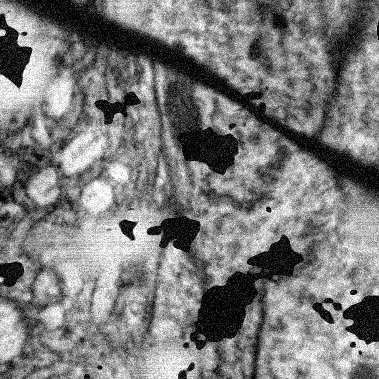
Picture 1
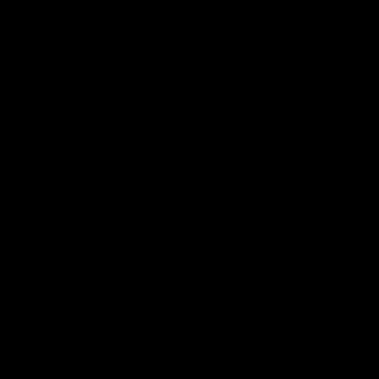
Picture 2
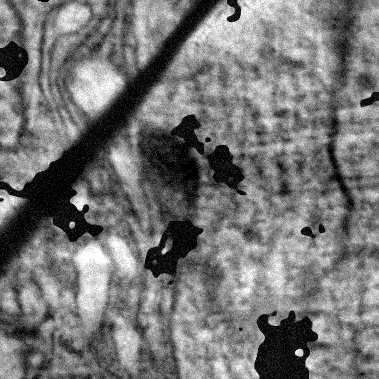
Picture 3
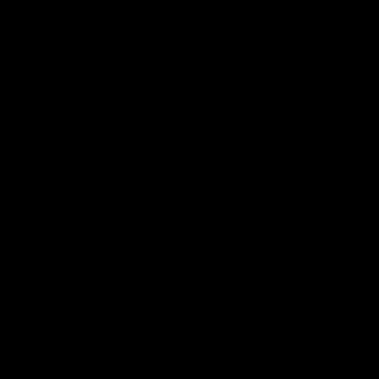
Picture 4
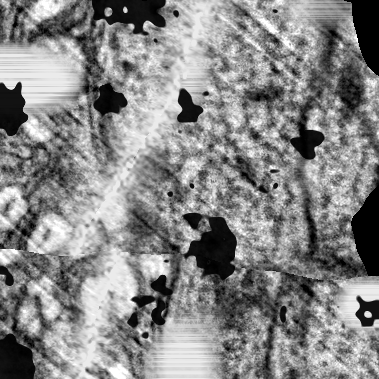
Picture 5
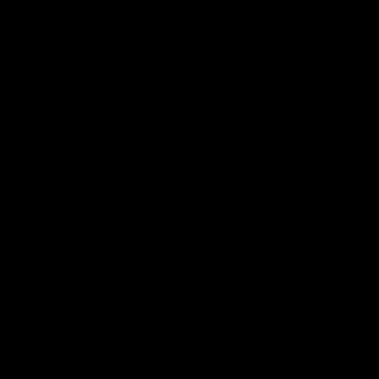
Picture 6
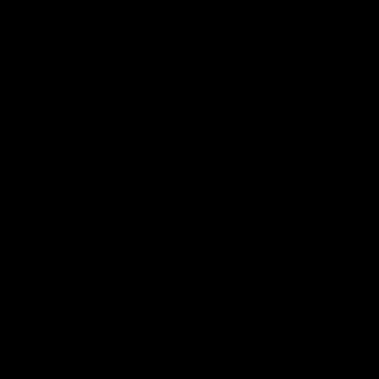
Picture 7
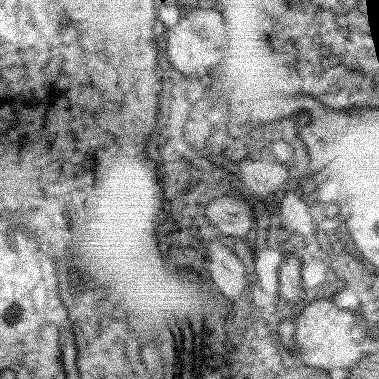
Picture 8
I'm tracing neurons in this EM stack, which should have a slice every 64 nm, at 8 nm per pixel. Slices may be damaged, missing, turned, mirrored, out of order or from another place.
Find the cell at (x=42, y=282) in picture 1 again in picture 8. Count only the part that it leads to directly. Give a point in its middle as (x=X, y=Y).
(x=288, y=273)

